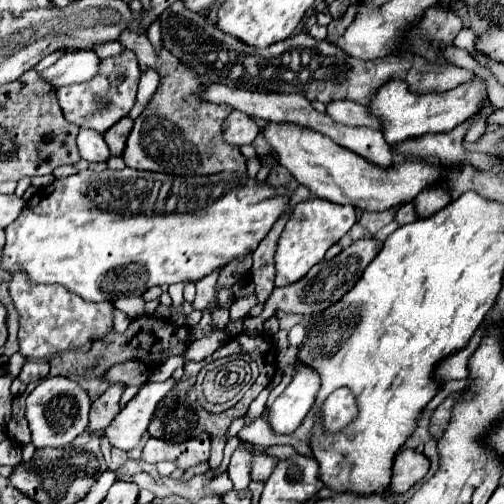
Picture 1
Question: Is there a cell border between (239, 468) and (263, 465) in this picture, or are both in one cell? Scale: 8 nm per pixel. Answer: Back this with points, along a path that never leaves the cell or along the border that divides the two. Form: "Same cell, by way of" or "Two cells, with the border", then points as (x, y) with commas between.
Two cells, with the border (252, 481), (250, 477), (251, 464), (253, 458), (256, 458), (261, 454)

